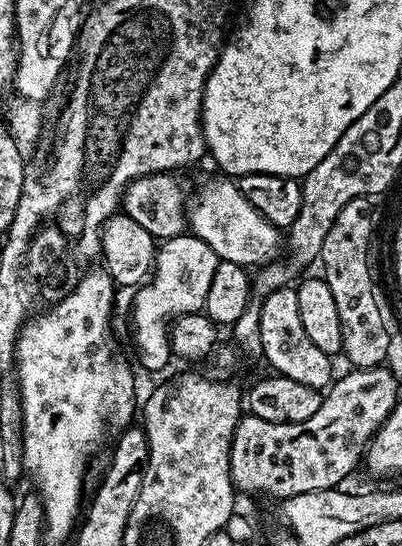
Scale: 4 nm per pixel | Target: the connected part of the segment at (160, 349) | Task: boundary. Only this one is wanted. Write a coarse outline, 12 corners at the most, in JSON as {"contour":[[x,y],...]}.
{"contour":[[197,235],[163,240],[135,288],[148,371],[173,358],[170,321],[203,312],[217,265]]}

